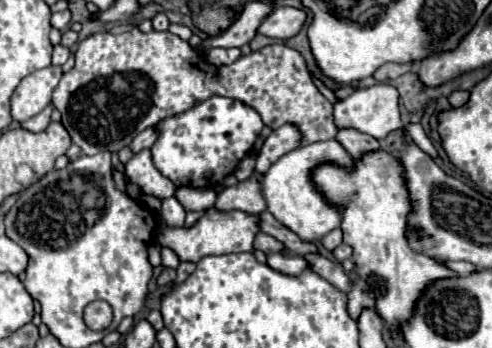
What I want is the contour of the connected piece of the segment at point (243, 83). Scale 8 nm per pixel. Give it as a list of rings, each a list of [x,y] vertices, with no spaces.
[[[137,26],[117,36],[99,32],[81,40],[75,52],[75,66],[63,74],[57,90],[53,92],[53,106],[61,112],[61,124],[69,132],[73,144],[77,144],[83,154],[93,156],[99,152],[119,152],[121,148],[129,146],[133,138],[145,128],[157,126],[169,116],[183,114],[185,110],[211,96],[227,96],[245,102],[259,112],[263,124],[269,128],[295,122],[299,130],[303,130],[303,144],[331,140],[337,134],[333,124],[333,106],[313,84],[305,60],[297,50],[285,44],[271,44],[241,56],[231,66],[213,66],[179,36],[157,30],[145,34]]]

